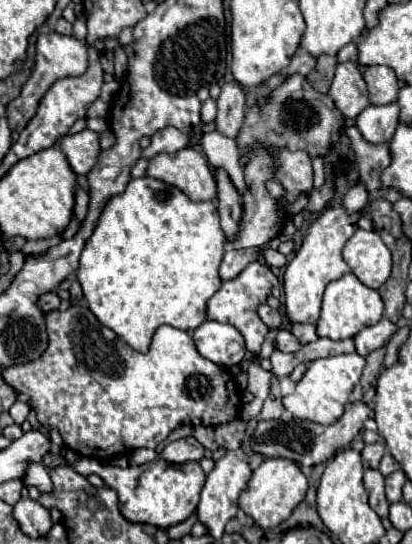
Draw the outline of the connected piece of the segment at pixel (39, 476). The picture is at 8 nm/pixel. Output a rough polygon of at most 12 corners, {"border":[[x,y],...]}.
{"border":[[30,464],[24,476],[26,486],[42,494],[54,490],[48,468]]}

